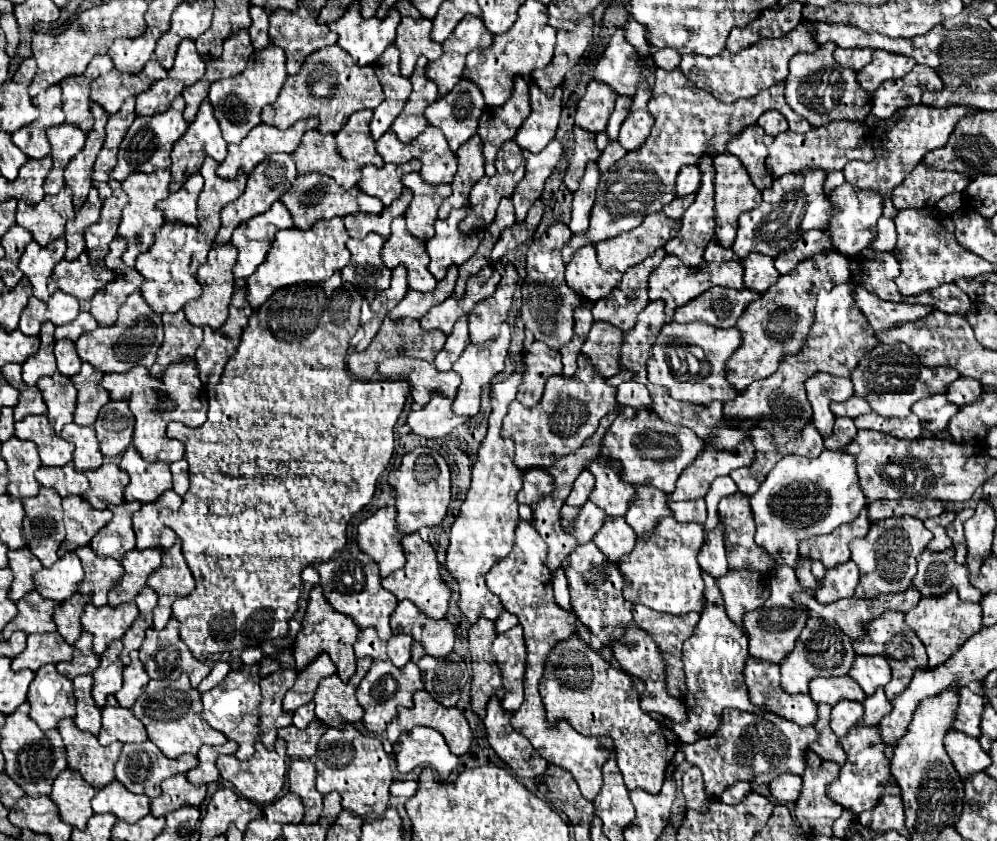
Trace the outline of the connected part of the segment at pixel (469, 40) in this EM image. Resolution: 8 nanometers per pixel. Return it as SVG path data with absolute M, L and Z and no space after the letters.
M464 16L464 20L458 22L458 28L454 28L450 38L442 44L444 54L426 66L426 76L438 86L438 98L446 96L454 84L460 82L466 54L476 48L488 48L490 44L492 36L480 18Z

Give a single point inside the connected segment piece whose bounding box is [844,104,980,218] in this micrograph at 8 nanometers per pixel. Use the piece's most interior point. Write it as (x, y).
(920, 128)

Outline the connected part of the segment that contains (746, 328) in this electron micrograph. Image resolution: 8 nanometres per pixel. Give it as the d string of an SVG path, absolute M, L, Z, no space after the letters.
M836 250L820 252L808 260L802 260L790 274L780 276L758 300L746 306L746 312L736 322L742 332L742 344L734 356L726 362L726 380L734 390L742 392L754 380L762 380L776 372L784 354L800 352L810 324L814 324L814 302L820 290L832 290L836 284L850 280L848 258Z

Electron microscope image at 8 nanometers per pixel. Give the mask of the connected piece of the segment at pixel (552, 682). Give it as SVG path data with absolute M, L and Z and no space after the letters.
M570 636L560 640L546 656L540 696L550 726L558 720L566 720L582 736L610 736L614 740L618 754L616 762L628 790L642 788L650 794L660 792L678 738L670 728L640 710L638 692L626 672L614 668L578 636Z

